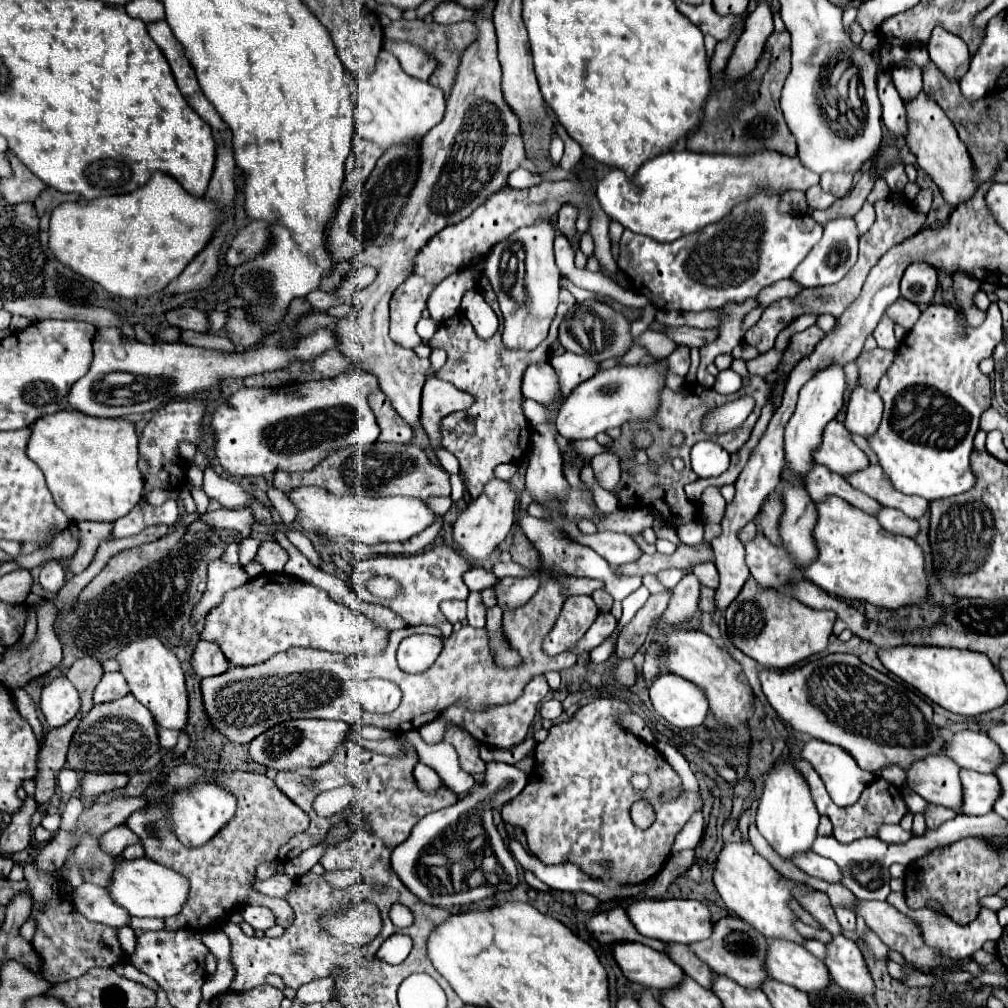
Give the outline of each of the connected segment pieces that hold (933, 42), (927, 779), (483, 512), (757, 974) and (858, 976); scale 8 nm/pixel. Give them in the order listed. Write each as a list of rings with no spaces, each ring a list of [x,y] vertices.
[[[943,28],[933,30],[927,50],[929,50],[933,64],[949,80],[961,80],[961,76],[969,70],[971,54],[967,50],[967,44],[959,36],[951,34]]]
[[[927,756],[927,758],[919,760],[919,762],[915,762],[915,764],[907,770],[907,786],[909,786],[913,792],[917,792],[919,796],[923,796],[929,804],[945,806],[945,808],[951,808],[951,810],[957,812],[957,814],[963,814],[963,812],[959,812],[959,808],[961,808],[961,804],[963,804],[963,788],[961,788],[961,780],[959,780],[959,766],[957,766],[951,758],[947,758],[947,756]]]
[[[493,478],[481,492],[477,500],[473,500],[457,518],[453,526],[453,538],[455,544],[461,550],[467,550],[469,560],[483,562],[491,556],[491,552],[507,538],[511,532],[511,526],[515,522],[515,506],[517,506],[517,490],[511,480],[499,480]]]
[[[735,916],[721,918],[719,922],[715,922],[715,928],[713,928],[711,938],[709,940],[703,940],[703,942],[691,944],[689,950],[695,952],[703,962],[707,962],[709,968],[715,974],[727,976],[727,978],[735,980],[743,988],[757,990],[769,978],[767,968],[765,968],[767,940],[765,940],[763,934],[759,934],[755,928],[751,928],[751,924],[747,924],[741,918],[735,918]]]
[[[835,936],[833,942],[827,944],[825,964],[831,972],[833,982],[839,984],[843,990],[855,994],[875,992],[875,982],[869,974],[865,958],[853,940],[845,936]]]

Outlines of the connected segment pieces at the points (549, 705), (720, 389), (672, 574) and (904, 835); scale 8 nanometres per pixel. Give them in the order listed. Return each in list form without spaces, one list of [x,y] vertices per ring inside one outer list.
[[[545,700],[543,704],[541,704],[541,708],[539,708],[539,714],[541,714],[541,718],[543,720],[557,720],[559,716],[561,716],[561,712],[563,712],[563,706],[561,706],[561,702],[559,700]]]
[[[726,369],[716,376],[713,389],[720,394],[731,394],[737,392],[741,388],[741,377],[735,374],[732,369]]]
[[[669,568],[669,570],[663,570],[663,572],[657,574],[657,578],[661,580],[661,584],[665,584],[665,588],[669,588],[669,590],[671,590],[683,576],[685,576],[685,572],[679,570],[679,568]]]
[[[883,824],[883,826],[879,826],[879,832],[877,832],[877,838],[883,840],[883,842],[889,842],[889,844],[903,844],[911,836],[913,836],[911,832],[903,830],[897,824]]]

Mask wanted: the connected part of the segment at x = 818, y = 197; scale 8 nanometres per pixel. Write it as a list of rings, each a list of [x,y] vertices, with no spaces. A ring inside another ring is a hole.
[[[813,186],[813,188],[807,190],[807,204],[809,204],[809,208],[813,208],[813,210],[829,208],[835,200],[837,200],[837,198],[831,196],[831,194],[827,194],[827,192],[823,192],[821,186]]]

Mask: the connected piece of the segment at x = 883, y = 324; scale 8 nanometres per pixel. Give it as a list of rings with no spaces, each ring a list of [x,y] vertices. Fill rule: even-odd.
[[[883,316],[881,322],[879,322],[879,326],[877,326],[875,332],[873,332],[877,344],[879,344],[883,350],[895,350],[895,348],[897,348],[897,338],[895,338],[895,334],[893,334],[893,328],[895,328],[895,324],[889,322],[887,316]]]

